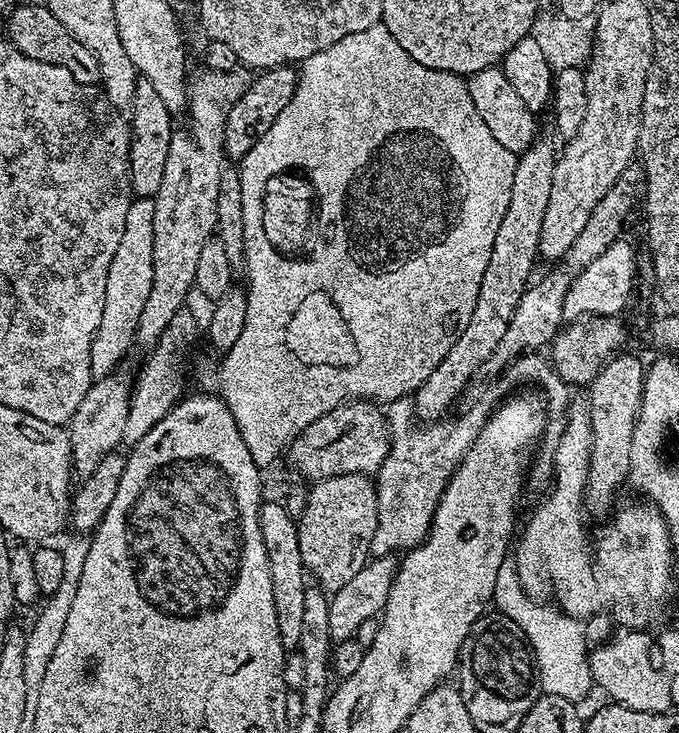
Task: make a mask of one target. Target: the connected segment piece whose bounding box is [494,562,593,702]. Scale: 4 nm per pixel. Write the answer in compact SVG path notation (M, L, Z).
M506 562L498 572L498 582L494 586L494 604L497 604L499 615L508 616L522 630L532 647L536 661L539 691L546 695L557 695L575 702L580 702L593 687L592 672L588 668L590 644L584 641L584 628L579 619L561 612L559 607L551 603L539 604L520 583L520 575L515 563Z

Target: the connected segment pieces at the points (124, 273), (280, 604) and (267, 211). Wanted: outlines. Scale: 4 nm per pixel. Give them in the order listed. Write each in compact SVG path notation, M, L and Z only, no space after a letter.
M148 198L133 199L130 210L126 210L126 230L122 230L122 242L118 242L118 251L114 253L114 262L110 262L110 274L106 274L106 306L102 309L102 322L98 322L96 337L90 350L90 366L92 367L93 377L109 376L110 373L117 371L119 361L123 361L129 355L134 344L134 337L128 330L136 330L136 323L132 320L132 304L138 302L145 303L150 294L150 286L146 282L132 282L134 272L144 272L148 274L148 264L154 266L154 210L155 203Z
M265 499L260 506L260 525L266 542L266 552L270 558L280 636L285 645L296 646L300 643L305 621L306 592L310 587L310 576L302 562L302 550L298 546L298 524L283 503L275 504L274 501Z
M280 168L280 178L268 182L268 188L262 188L259 193L259 219L261 233L268 245L282 260L289 264L307 262L315 259L316 251L324 242L324 218L322 213L322 198L318 186L310 186L306 178L300 180L286 178L284 168Z

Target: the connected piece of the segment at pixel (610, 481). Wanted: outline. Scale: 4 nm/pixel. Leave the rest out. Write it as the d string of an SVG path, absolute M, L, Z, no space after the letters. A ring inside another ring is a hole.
M629 350L621 351L612 357L601 367L600 373L592 379L587 387L588 401L586 407L590 426L592 427L592 445L590 446L590 458L588 459L588 486L586 489L587 499L596 508L604 508L616 496L620 487L625 487L628 471L630 470L630 442L634 434L636 419L640 413L640 403L644 393L644 373L646 371L645 361L640 361L634 353Z

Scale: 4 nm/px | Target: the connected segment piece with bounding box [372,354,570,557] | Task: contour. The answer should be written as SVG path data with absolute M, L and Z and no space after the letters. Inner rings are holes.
M525 354L520 359L512 361L499 376L489 383L492 385L481 396L474 397L457 414L456 420L441 418L435 422L425 423L423 426L420 426L424 428L416 428L411 432L404 425L402 413L396 412L393 416L390 416L390 447L388 449L388 456L374 473L376 501L378 502L378 526L374 530L374 542L372 543L373 557L389 555L396 550L394 548L400 548L403 544L406 546L405 549L414 549L428 537L428 532L432 528L432 519L436 513L436 507L444 493L444 487L448 485L448 480L456 472L456 467L462 462L466 450L470 450L470 446L478 438L482 426L486 426L486 422L494 409L509 394L515 393L525 386L535 386L537 389L545 388L548 391L548 400L546 396L546 412L549 417L560 415L560 417L563 417L569 411L568 392L570 392L570 385L556 373L555 368L552 367L545 357L543 360L540 356L543 355Z

